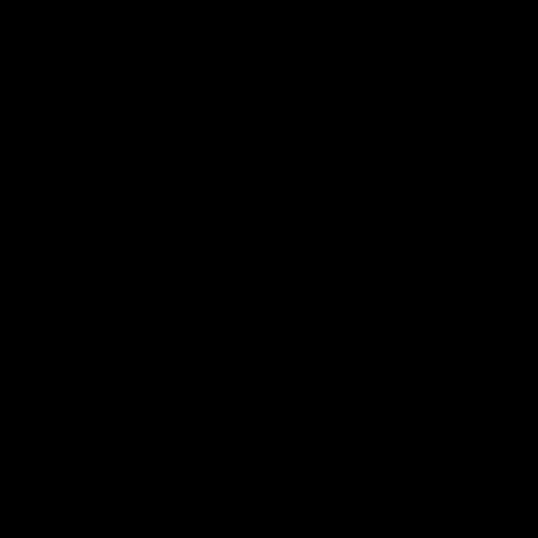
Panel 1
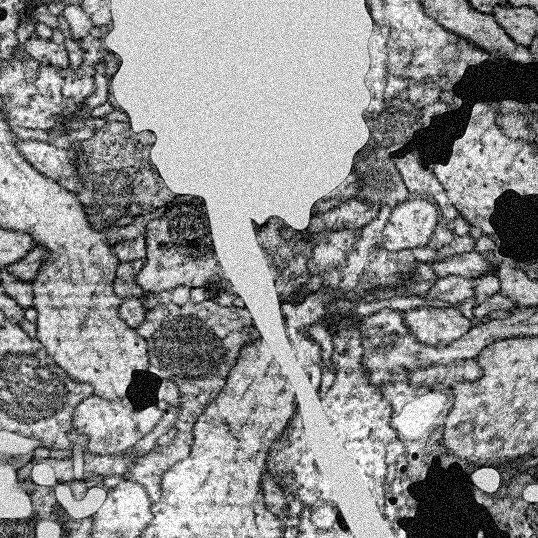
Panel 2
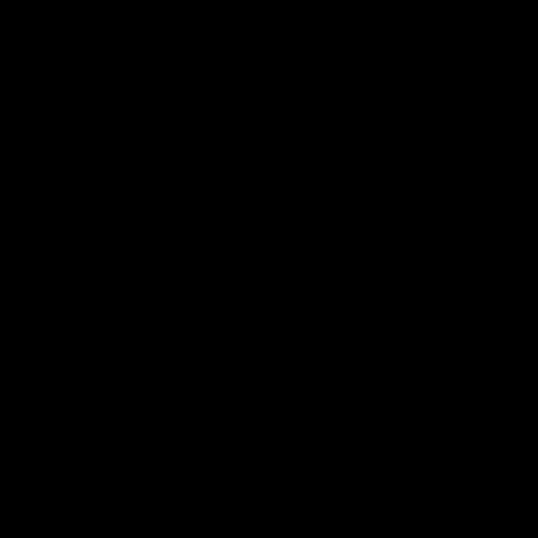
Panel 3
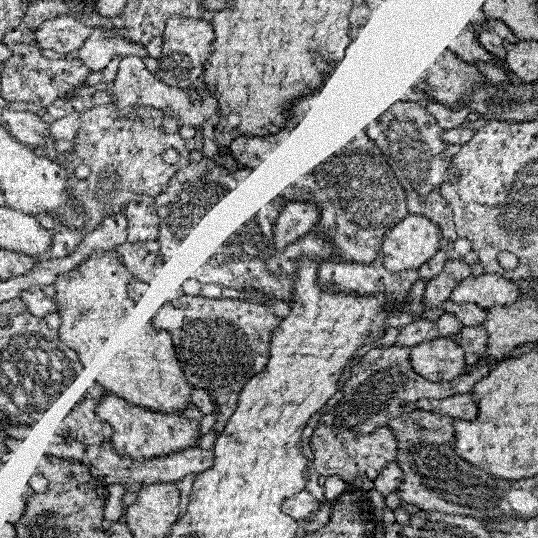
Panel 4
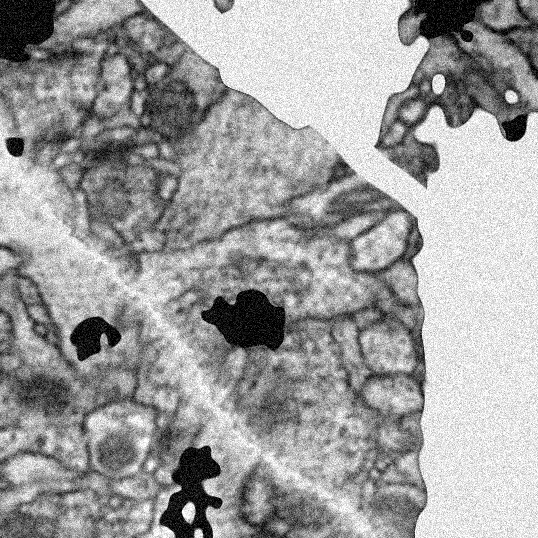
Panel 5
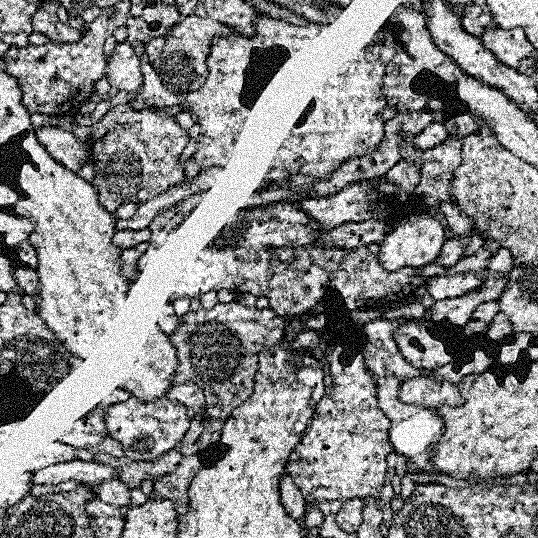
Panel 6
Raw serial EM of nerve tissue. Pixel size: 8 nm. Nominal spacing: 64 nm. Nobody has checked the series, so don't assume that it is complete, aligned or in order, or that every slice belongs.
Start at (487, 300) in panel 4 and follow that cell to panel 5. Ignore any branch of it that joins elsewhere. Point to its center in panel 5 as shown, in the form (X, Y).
(411, 284)

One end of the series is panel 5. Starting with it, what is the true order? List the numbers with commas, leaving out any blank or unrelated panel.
5, 6, 2, 4

